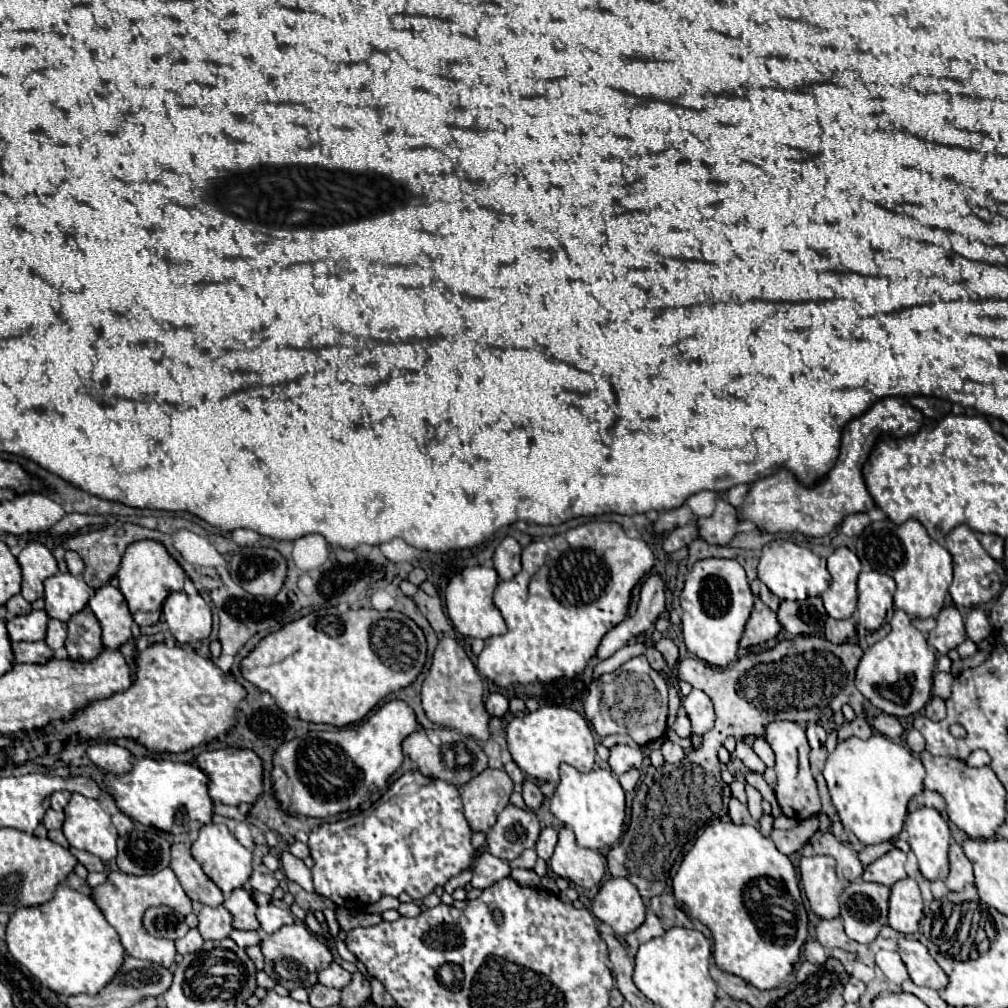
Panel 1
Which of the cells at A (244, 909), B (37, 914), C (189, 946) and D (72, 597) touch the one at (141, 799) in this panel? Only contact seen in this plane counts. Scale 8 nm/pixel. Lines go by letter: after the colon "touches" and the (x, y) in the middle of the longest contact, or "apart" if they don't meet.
A: apart
B: apart
C: apart
D: apart

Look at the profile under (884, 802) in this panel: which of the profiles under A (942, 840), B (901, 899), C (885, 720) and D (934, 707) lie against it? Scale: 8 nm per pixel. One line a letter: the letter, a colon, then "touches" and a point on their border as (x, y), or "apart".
A: touches (904, 821)
B: apart
C: touches (886, 736)
D: apart

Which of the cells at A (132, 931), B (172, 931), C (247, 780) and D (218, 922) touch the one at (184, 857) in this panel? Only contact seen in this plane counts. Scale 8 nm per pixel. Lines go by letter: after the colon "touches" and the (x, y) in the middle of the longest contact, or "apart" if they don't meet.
A: touches (180, 884)
B: apart
C: apart
D: touches (213, 906)

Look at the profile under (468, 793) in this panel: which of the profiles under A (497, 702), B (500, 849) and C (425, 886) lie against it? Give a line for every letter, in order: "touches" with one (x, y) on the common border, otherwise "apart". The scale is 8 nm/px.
A: apart
B: touches (496, 818)
C: touches (463, 811)

